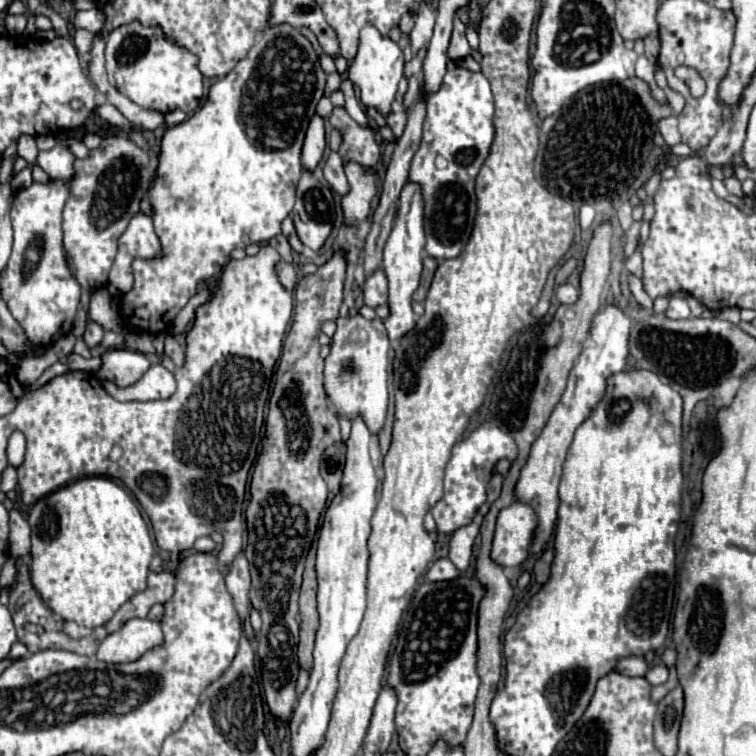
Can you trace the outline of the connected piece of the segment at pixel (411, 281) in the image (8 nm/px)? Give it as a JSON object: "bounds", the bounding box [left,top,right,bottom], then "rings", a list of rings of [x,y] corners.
{"bounds":[383,182,425,340],"rings":[[[405,182],[401,196],[399,196],[399,208],[397,218],[393,222],[389,240],[383,250],[383,272],[389,280],[389,308],[391,314],[385,320],[385,328],[389,332],[391,340],[401,338],[405,332],[409,332],[415,326],[415,314],[411,308],[411,296],[419,286],[419,276],[423,268],[423,246],[425,246],[425,232],[423,232],[423,190],[417,182]]]}

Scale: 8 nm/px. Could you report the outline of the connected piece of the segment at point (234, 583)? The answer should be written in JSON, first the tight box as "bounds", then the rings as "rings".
{"bounds":[225,554,251,626],"rings":[[[239,554],[235,558],[235,562],[231,564],[231,570],[229,574],[225,576],[225,584],[227,584],[227,590],[235,602],[235,610],[239,614],[239,620],[241,620],[241,626],[245,624],[245,620],[249,618],[249,588],[251,588],[251,576],[249,576],[249,564],[247,564],[247,558],[243,554]]]}

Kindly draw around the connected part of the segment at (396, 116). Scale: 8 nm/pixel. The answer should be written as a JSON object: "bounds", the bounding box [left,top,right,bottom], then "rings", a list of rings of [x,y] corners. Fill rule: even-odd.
{"bounds":[387,76,407,138],"rings":[[[403,76],[401,84],[399,84],[399,90],[397,90],[397,96],[393,100],[393,106],[391,106],[391,114],[387,116],[387,124],[393,130],[393,136],[395,138],[399,138],[403,134],[405,124],[407,124],[407,108],[403,106],[405,92],[407,92],[407,78]]]}

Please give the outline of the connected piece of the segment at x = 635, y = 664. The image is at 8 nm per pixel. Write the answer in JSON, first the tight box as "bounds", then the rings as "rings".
{"bounds":[615,656,649,678],"rings":[[[629,656],[629,658],[619,660],[619,664],[617,664],[615,670],[619,674],[635,678],[635,676],[645,676],[645,672],[649,670],[649,666],[647,666],[647,662],[645,662],[643,656]]]}

